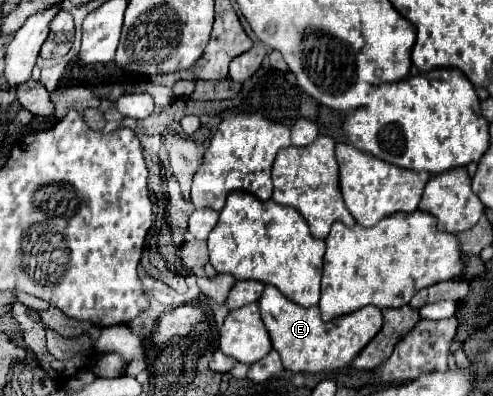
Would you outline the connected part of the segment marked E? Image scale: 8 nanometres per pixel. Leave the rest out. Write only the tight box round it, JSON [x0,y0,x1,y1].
[258,286,382,372]

